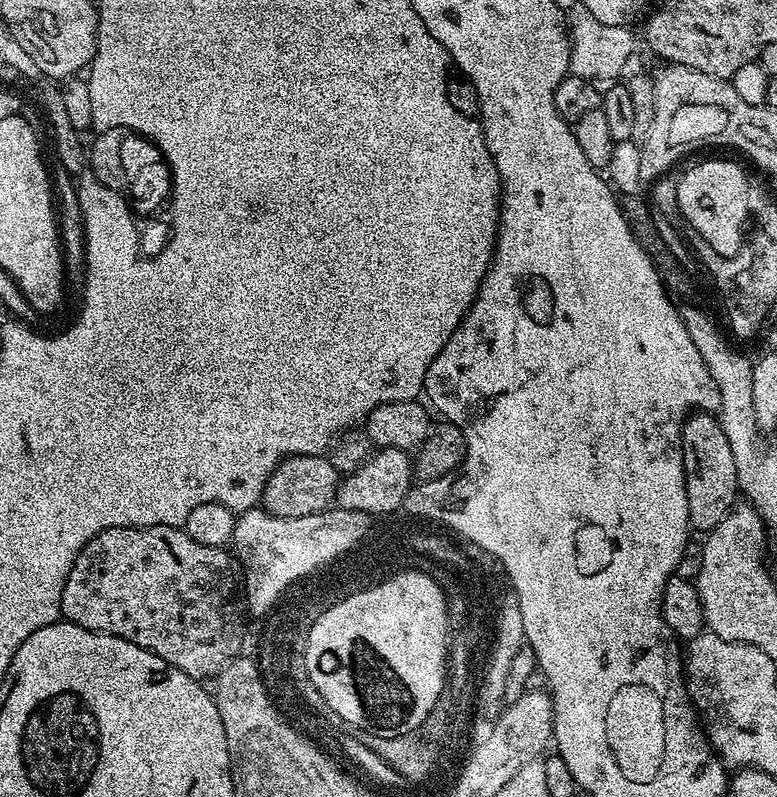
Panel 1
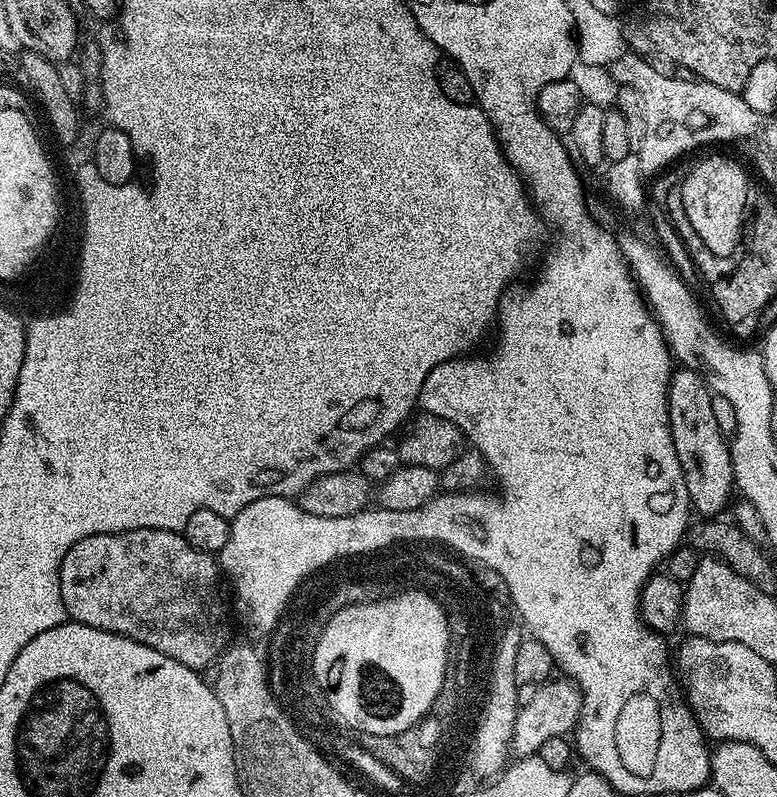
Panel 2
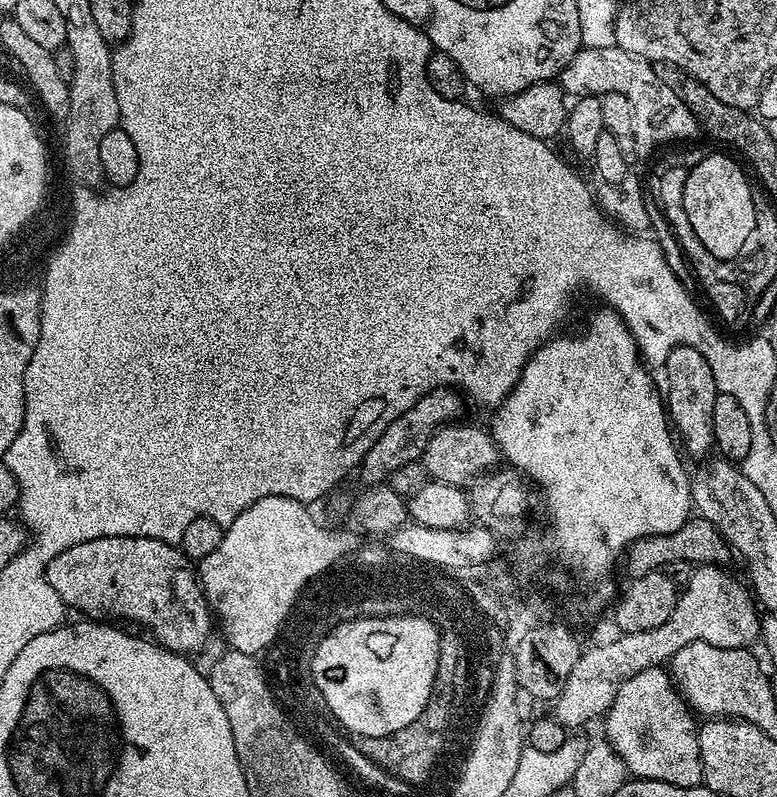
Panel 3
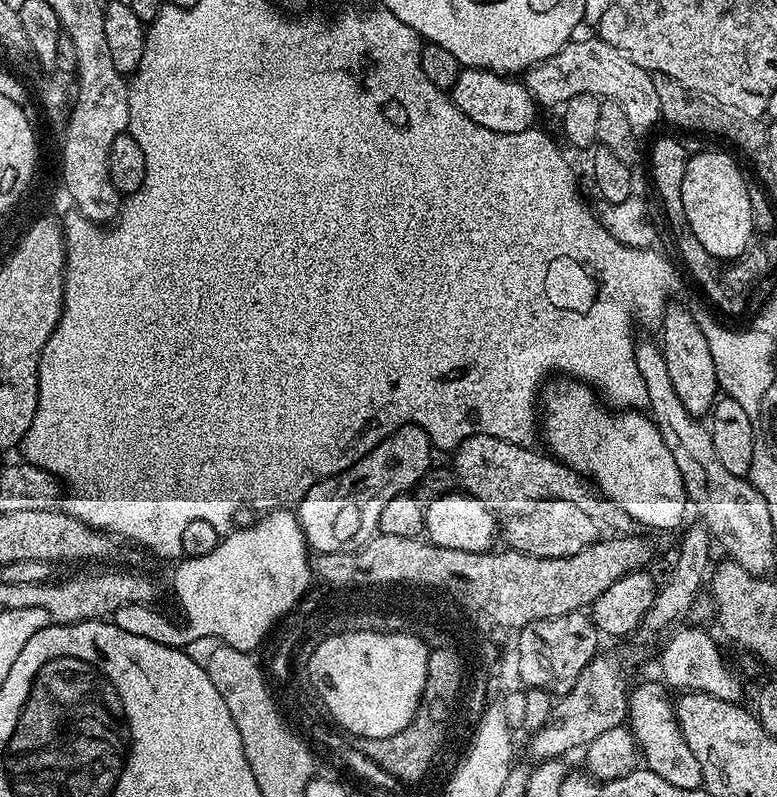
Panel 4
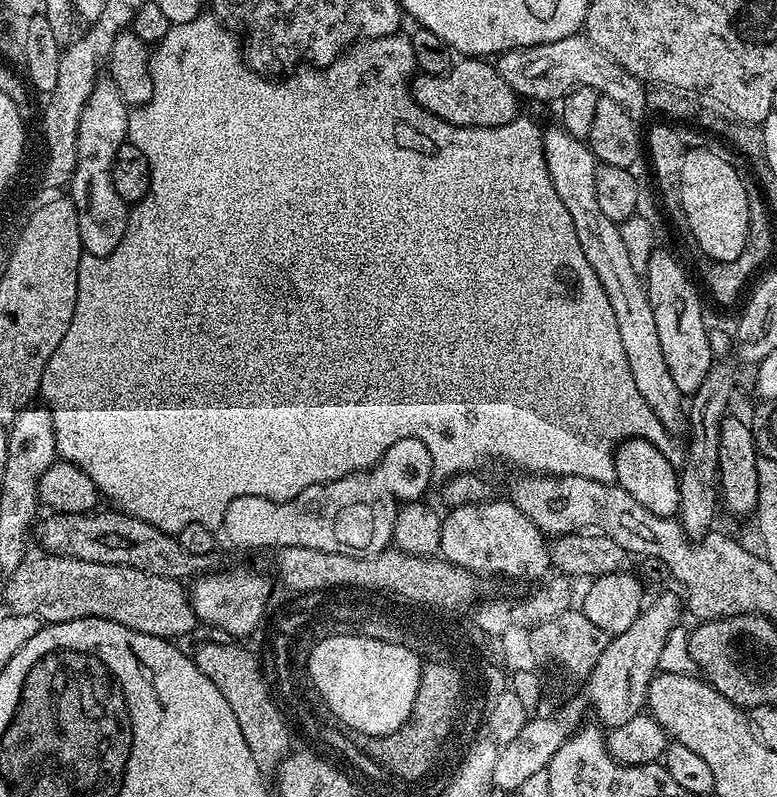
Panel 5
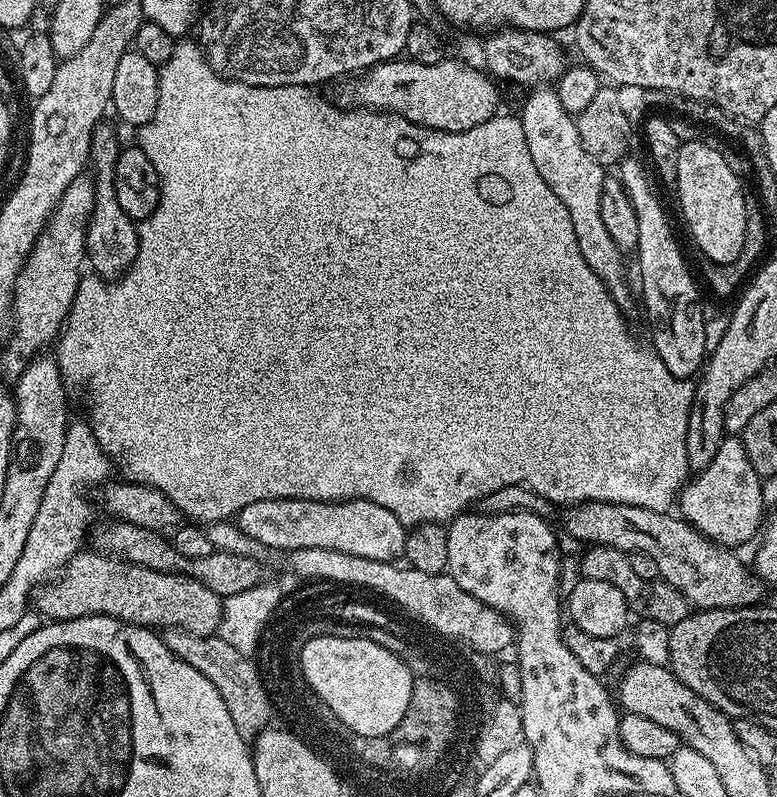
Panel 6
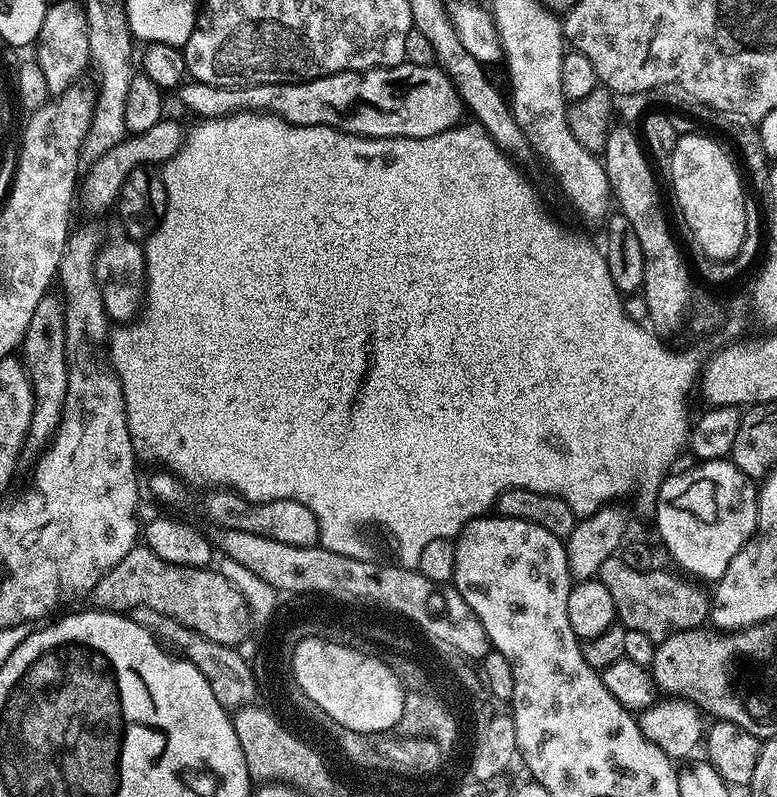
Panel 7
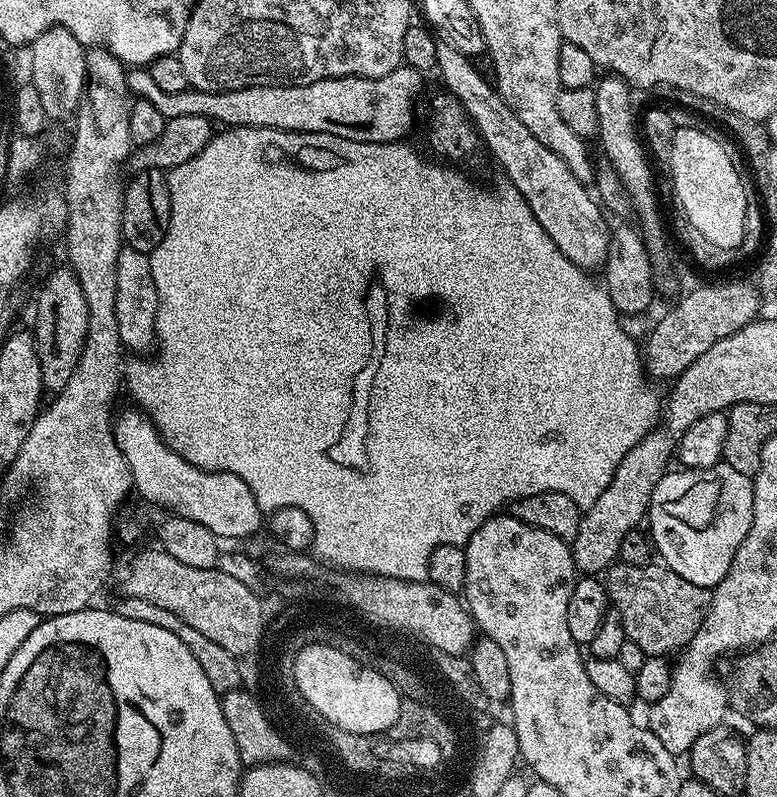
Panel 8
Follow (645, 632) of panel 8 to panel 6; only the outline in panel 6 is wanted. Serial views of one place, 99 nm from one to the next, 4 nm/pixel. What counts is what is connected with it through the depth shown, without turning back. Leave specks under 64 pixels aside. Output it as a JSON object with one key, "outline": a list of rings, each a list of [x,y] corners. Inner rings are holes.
{"outline":[[[594,544],[587,550],[589,552],[585,556],[579,557],[581,577],[594,582],[610,582],[610,586],[618,586],[618,590],[622,590],[626,598],[629,609],[635,615],[637,612],[637,617],[671,626],[682,622],[682,618],[688,616],[690,605],[685,596],[664,580],[638,578],[638,574],[634,574],[634,566],[630,566],[629,553],[605,544]]]}

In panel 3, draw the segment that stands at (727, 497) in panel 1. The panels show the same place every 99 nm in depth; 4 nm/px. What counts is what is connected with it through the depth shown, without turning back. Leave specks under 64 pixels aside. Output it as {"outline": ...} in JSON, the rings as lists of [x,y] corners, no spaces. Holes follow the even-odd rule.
{"outline":[[[679,344],[666,358],[662,372],[668,379],[666,392],[666,415],[675,431],[684,435],[684,444],[692,456],[704,456],[713,451],[712,419],[714,418],[714,398],[718,391],[718,380],[712,373],[713,361],[707,360],[701,349],[689,344]],[[712,363],[712,364],[711,364]],[[680,431],[680,432],[679,432]]]}

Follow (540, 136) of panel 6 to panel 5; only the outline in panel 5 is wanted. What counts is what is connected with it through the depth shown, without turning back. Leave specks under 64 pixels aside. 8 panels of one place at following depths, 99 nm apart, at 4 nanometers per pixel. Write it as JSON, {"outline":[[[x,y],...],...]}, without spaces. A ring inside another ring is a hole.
{"outline":[[[545,127],[542,137],[550,182],[558,198],[562,198],[562,206],[566,206],[566,214],[570,214],[574,222],[574,234],[578,234],[578,246],[582,246],[582,254],[586,254],[586,262],[590,262],[590,270],[598,274],[598,282],[602,282],[602,290],[610,302],[610,310],[614,310],[614,322],[618,322],[618,338],[622,338],[622,350],[626,350],[626,362],[634,378],[634,386],[638,386],[638,394],[642,394],[646,406],[654,410],[658,422],[662,422],[664,428],[675,430],[679,424],[681,427],[685,423],[686,404],[678,386],[674,386],[674,378],[670,378],[670,369],[666,367],[666,358],[662,355],[662,345],[658,338],[658,325],[654,323],[654,310],[650,310],[650,298],[645,281],[630,263],[630,254],[622,243],[617,221],[606,218],[606,214],[602,214],[602,209],[598,207],[598,194],[594,194],[594,174],[598,161],[585,141],[574,138],[562,127]]]}

